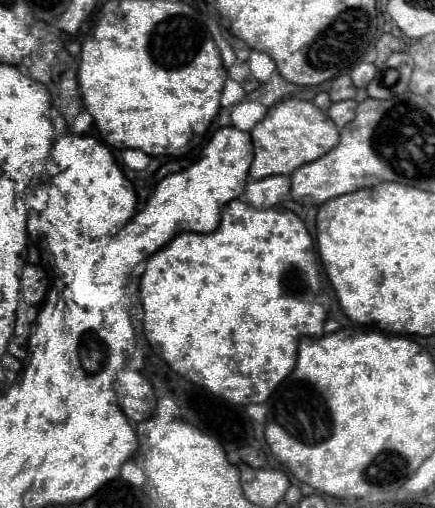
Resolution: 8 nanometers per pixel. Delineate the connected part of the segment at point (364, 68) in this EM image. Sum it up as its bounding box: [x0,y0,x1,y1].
[351,62,377,88]

